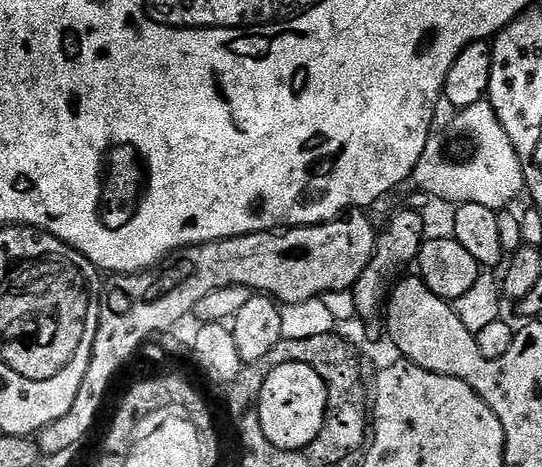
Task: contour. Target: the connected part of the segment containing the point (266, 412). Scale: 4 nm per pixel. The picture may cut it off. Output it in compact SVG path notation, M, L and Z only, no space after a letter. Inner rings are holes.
M305 363L279 366L261 387L257 412L261 431L271 445L283 449L303 449L317 439L327 411L327 387L313 367Z

